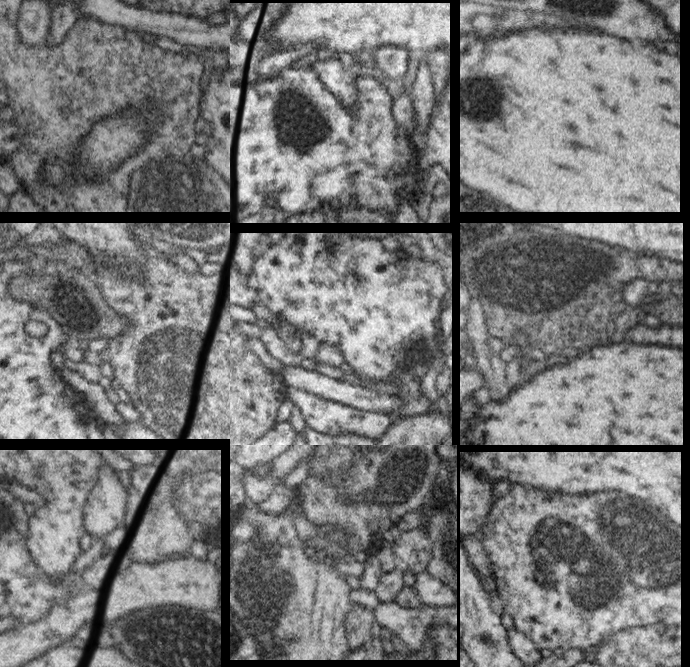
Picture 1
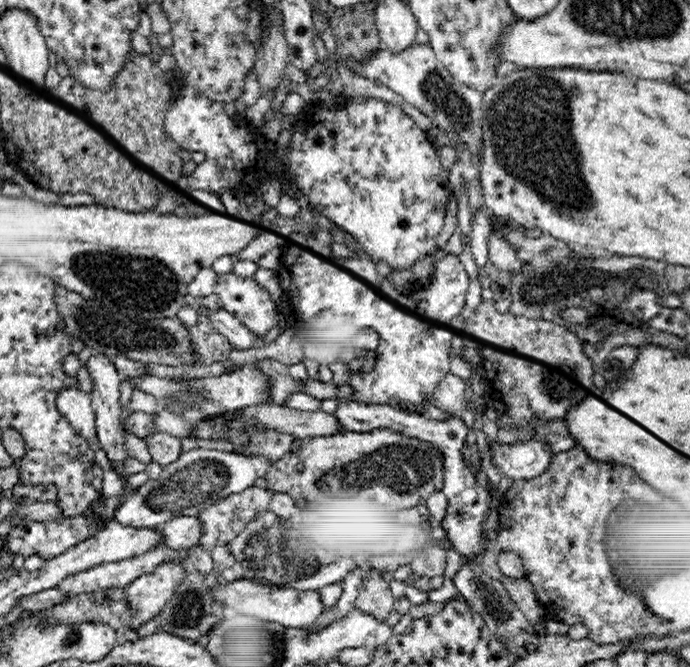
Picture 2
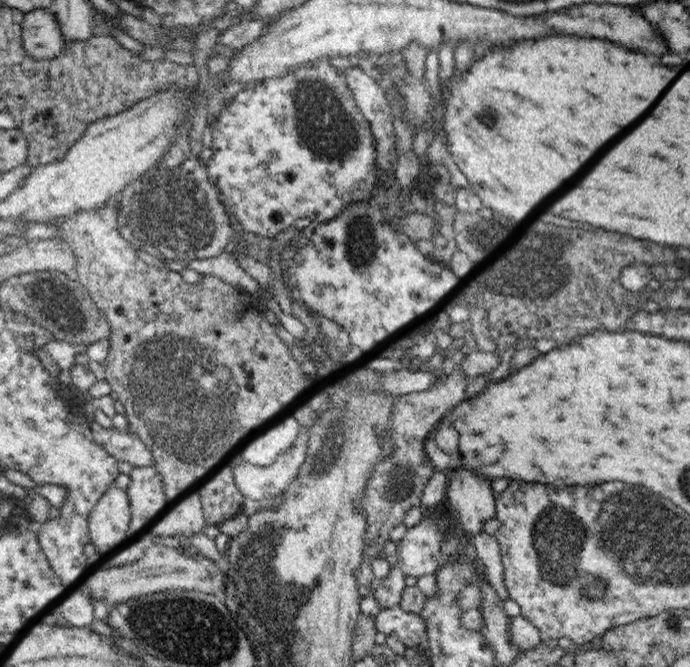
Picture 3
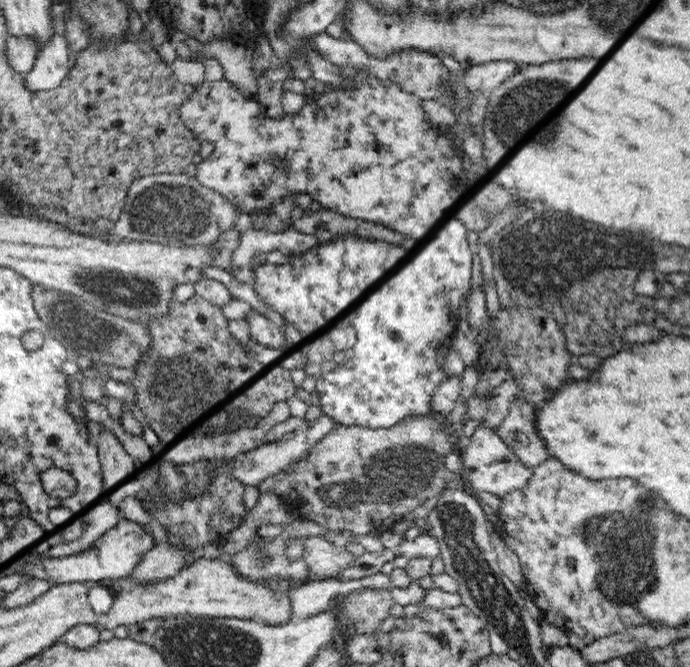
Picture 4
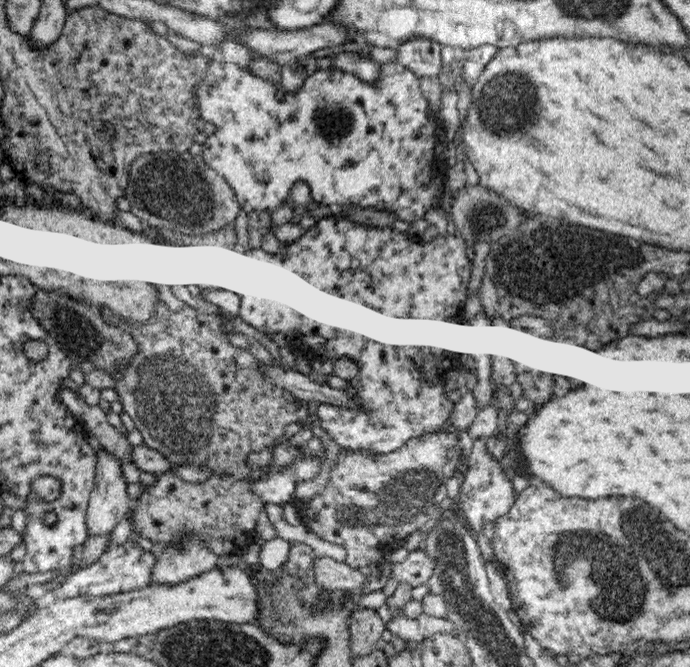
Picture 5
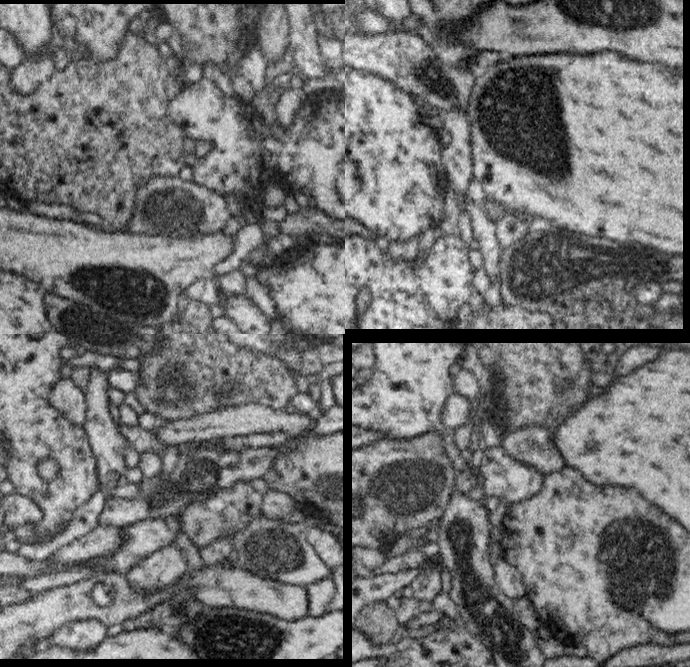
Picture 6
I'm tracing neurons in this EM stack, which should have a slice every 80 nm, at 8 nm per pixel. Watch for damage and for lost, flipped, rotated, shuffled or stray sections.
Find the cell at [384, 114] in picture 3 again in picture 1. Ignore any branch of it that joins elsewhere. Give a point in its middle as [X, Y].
[331, 73]

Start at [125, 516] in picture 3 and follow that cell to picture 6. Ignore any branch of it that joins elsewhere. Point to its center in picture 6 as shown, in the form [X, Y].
[109, 446]

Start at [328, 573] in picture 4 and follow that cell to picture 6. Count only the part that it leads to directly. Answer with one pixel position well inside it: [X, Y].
[328, 545]

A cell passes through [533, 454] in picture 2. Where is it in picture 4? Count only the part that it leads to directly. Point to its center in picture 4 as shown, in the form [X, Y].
[491, 469]

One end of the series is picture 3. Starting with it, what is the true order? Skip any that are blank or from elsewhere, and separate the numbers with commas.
3, 1, 5, 4, 6, 2

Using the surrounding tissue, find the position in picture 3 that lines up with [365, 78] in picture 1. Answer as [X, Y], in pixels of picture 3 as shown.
[390, 84]

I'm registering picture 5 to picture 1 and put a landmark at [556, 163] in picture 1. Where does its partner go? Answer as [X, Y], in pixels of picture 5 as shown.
[565, 165]

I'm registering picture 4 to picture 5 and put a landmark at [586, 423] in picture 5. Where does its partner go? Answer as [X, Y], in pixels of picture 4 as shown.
[594, 407]

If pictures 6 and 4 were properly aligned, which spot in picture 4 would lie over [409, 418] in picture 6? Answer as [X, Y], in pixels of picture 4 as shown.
[391, 405]

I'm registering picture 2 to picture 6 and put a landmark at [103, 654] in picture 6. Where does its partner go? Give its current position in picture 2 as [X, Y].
[107, 658]

